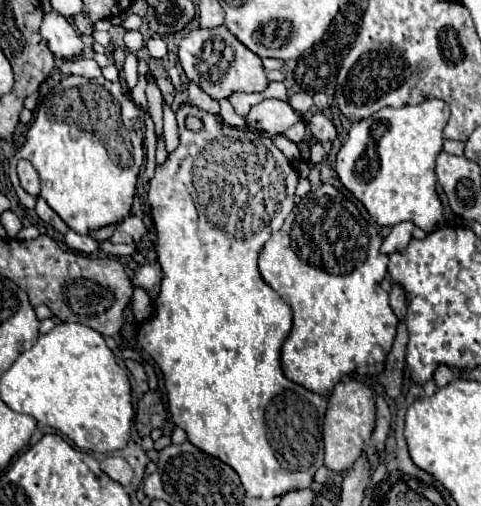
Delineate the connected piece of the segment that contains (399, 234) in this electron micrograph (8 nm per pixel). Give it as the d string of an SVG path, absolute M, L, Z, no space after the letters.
M402 222L402 224L396 224L390 232L390 236L384 240L382 244L382 252L384 254L394 254L394 252L402 252L410 238L412 238L412 230L414 230L414 222Z

